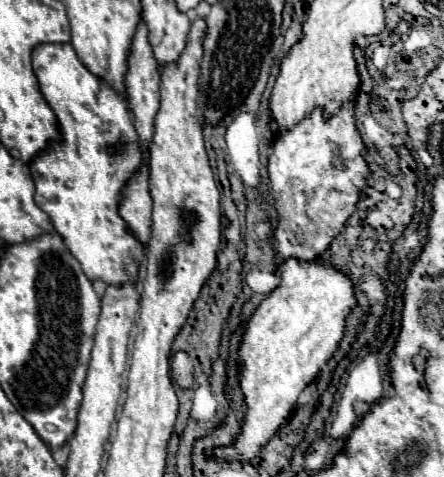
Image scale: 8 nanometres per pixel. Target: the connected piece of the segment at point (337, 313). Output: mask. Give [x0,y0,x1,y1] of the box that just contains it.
[212,258,358,460]

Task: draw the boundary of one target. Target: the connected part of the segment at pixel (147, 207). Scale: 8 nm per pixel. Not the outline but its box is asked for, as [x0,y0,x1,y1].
[122,166,152,244]

